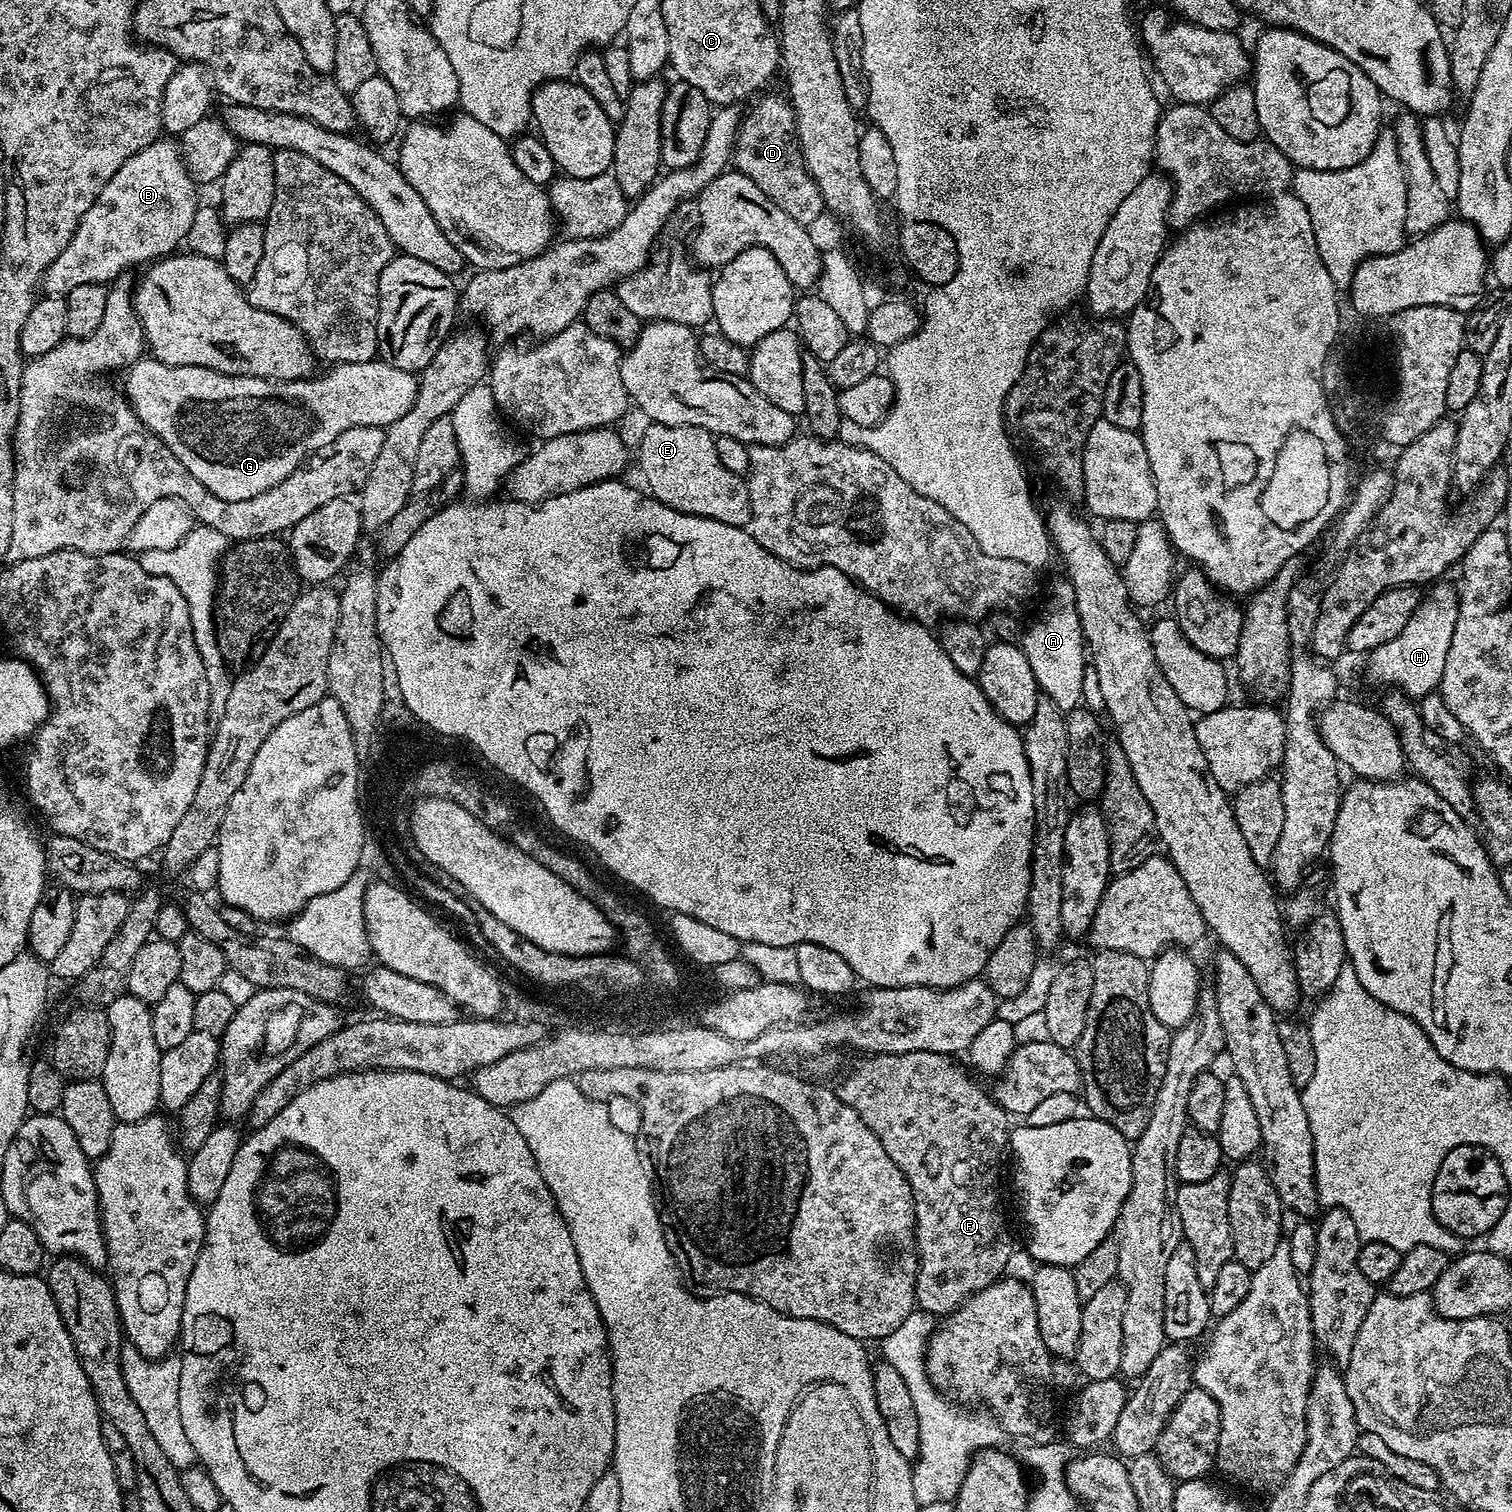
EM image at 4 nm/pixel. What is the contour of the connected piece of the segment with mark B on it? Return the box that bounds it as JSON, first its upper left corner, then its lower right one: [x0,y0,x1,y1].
[44,138,198,297]

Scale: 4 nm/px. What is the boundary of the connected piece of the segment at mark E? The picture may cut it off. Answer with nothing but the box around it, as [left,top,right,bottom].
[640,425,752,527]

